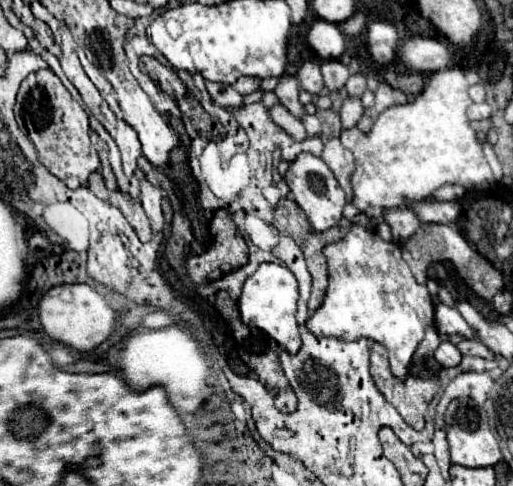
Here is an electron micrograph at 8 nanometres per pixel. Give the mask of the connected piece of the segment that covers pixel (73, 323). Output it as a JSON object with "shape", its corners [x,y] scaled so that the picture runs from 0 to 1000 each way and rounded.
{"shape":[[[148,582],[148,586],[109,586],[78,615],[74,632],[78,665],[94,693],[105,702],[129,706],[148,722],[175,722],[191,714],[222,677],[222,640],[207,623],[203,607],[195,607],[179,586]]]}

